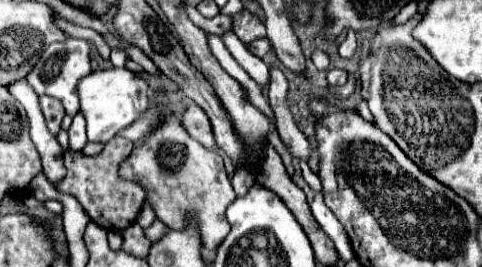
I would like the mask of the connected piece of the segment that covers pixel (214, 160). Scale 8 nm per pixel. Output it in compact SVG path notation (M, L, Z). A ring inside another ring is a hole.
M165 113L159 125L143 139L141 147L135 147L131 155L121 161L119 177L143 185L147 193L145 201L153 207L155 217L169 229L183 229L183 213L191 211L199 217L201 241L207 249L217 249L223 237L227 237L231 227L225 219L225 209L235 201L235 191L229 185L223 159L217 151L195 141L173 113Z

